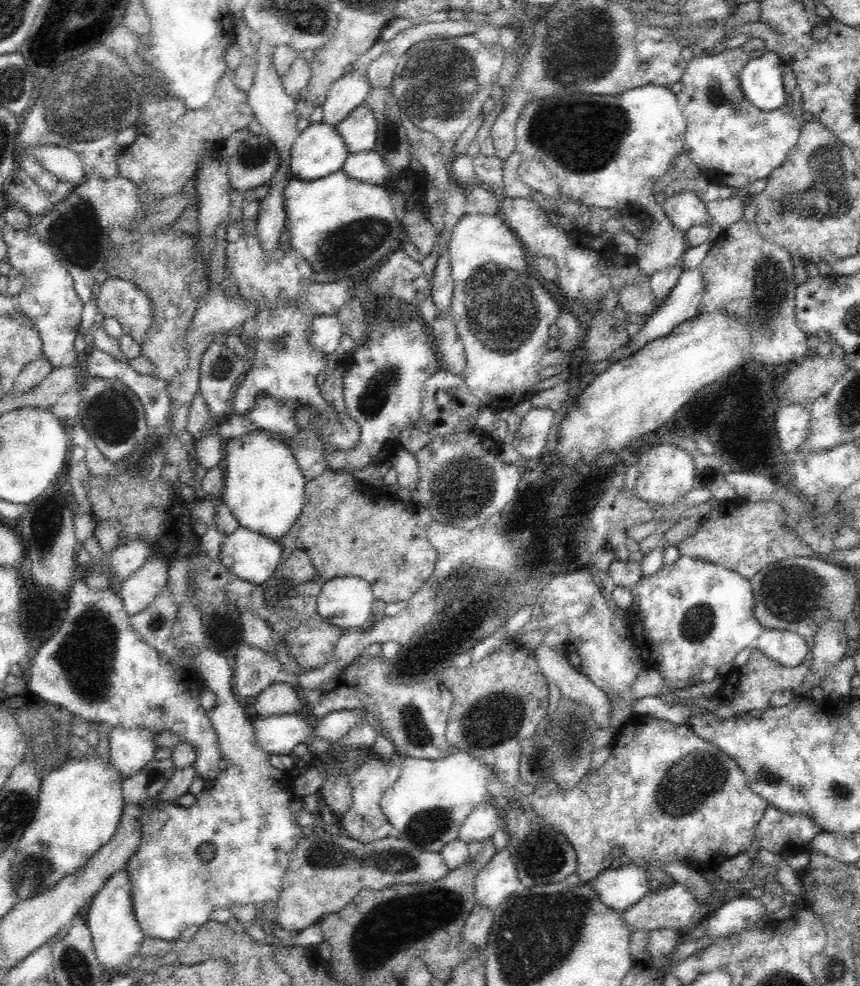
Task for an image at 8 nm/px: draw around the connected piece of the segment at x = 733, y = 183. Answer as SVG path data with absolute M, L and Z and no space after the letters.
M742 49L725 50L721 54L696 52L696 55L688 61L686 71L679 81L683 88L676 94L680 111L687 122L684 151L691 162L699 168L701 174L708 177L710 181L735 188L739 193L744 192L748 184L767 178L786 160L790 150L796 146L800 138L802 127L808 121L807 118L804 120L796 118L792 108L786 102L770 112L764 112L746 99L741 88L740 74L748 60L750 60L750 53Z

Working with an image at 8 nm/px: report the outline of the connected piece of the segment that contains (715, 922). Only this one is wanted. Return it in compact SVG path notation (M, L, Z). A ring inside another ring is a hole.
M734 897L722 902L713 916L703 919L705 935L710 939L720 940L722 937L736 934L762 917L763 906L758 899L750 897Z

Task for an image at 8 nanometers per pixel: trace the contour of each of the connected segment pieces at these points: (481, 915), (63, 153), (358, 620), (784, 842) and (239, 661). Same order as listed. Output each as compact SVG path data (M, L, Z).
M476 905L466 917L462 926L462 939L475 946L476 949L484 949L488 942L488 934L492 928L493 909L490 907Z
M40 146L35 149L33 158L59 181L79 185L86 177L80 158L64 146Z
M338 576L327 580L317 596L318 614L342 630L363 630L372 618L373 590L363 578Z
M768 805L759 820L755 835L762 848L779 855L805 851L807 844L820 832L820 827L806 815L784 813Z
M244 643L234 658L234 693L241 701L258 696L274 682L288 683L288 668L282 667L276 653L264 652Z

